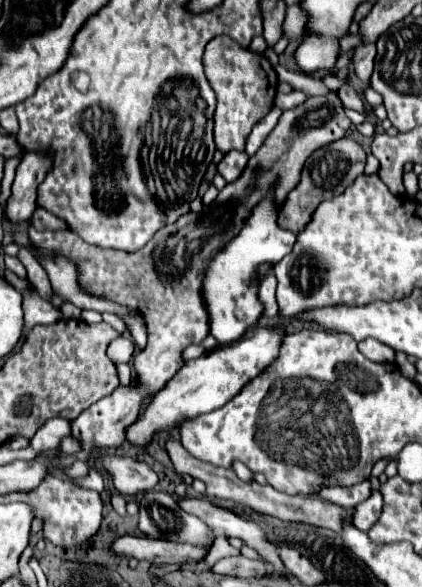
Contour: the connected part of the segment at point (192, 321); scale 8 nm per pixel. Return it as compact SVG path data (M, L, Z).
M328 91L326 95L318 97L308 97L302 105L284 111L264 145L256 151L254 157L250 157L246 169L242 171L242 177L238 177L238 181L228 183L218 193L218 197L204 207L198 221L202 221L202 231L206 231L206 235L196 239L194 247L186 249L188 263L180 265L178 271L170 271L170 263L164 263L162 259L154 261L154 251L160 241L166 241L172 233L178 233L182 227L186 227L186 219L180 219L174 227L158 231L156 237L152 237L152 241L136 253L122 253L88 245L86 241L82 241L82 237L72 231L38 233L34 227L30 227L28 235L38 253L64 255L72 259L78 269L78 283L88 295L108 299L136 311L144 319L148 331L146 349L138 353L138 359L134 357L134 369L138 373L136 383L130 383L126 387L120 385L118 389L114 389L112 395L94 403L90 409L70 421L70 435L80 441L82 449L74 455L66 455L58 449L56 459L60 467L70 467L74 461L88 461L94 449L120 447L124 443L124 431L136 421L142 403L150 395L160 391L166 381L172 379L174 373L182 367L182 349L190 343L200 343L208 335L208 317L200 297L200 285L214 253L218 253L232 237L240 233L244 219L250 215L250 209L266 195L272 185L276 187L276 195L280 197L280 201L284 201L286 195L298 185L306 159L322 145L330 145L332 141L344 137L350 127L352 121L346 117L344 105L336 91Z

